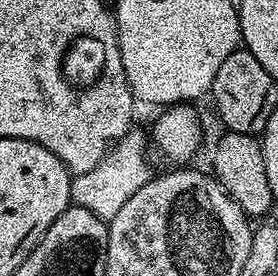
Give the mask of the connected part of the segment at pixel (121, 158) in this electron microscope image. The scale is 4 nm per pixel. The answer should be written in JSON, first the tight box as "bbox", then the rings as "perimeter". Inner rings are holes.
{"bbox":[70,129,150,223],"perimeter":[[[138,129],[129,130],[126,136],[112,146],[111,152],[103,157],[102,163],[94,167],[94,171],[73,176],[70,187],[71,204],[86,207],[86,211],[94,211],[94,215],[98,215],[105,223],[111,221],[114,215],[118,215],[118,211],[122,211],[122,206],[138,192],[138,187],[150,180],[146,151],[148,152],[147,136],[143,136]]]}

